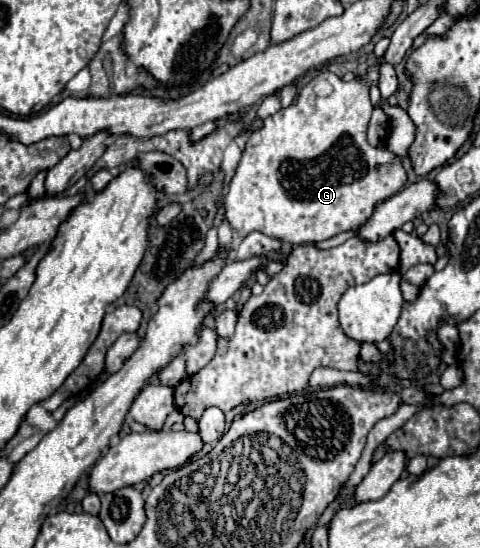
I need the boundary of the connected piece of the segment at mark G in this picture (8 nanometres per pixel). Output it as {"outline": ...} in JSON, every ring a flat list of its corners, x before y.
{"outline":[[324,69,302,87,296,103,264,119,264,127,250,135,230,183,230,193,224,197,226,219,240,237,260,231,292,245,324,241,356,229,372,215,378,203,396,195,404,187,406,171,398,155,382,147,372,147,366,141,366,129,374,109,368,89,376,83,378,69,370,69,368,75,352,81,342,81,338,75]]}

